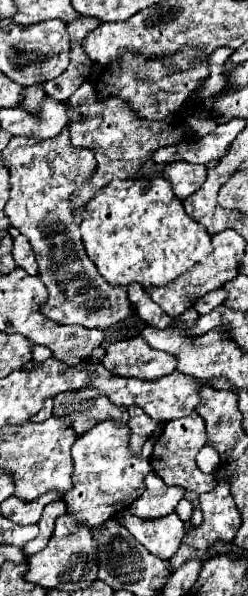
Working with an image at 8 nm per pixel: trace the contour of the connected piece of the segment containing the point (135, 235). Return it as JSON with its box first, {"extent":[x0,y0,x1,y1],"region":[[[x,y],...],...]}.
{"extent":[81,178,211,288],"region":[[[131,178],[115,179],[109,186],[99,190],[87,204],[81,222],[83,246],[87,250],[89,260],[97,266],[99,274],[111,286],[127,286],[139,282],[143,288],[165,286],[171,280],[179,278],[185,270],[205,260],[211,252],[211,236],[187,216],[181,200],[173,194],[169,180],[165,178]]]}

